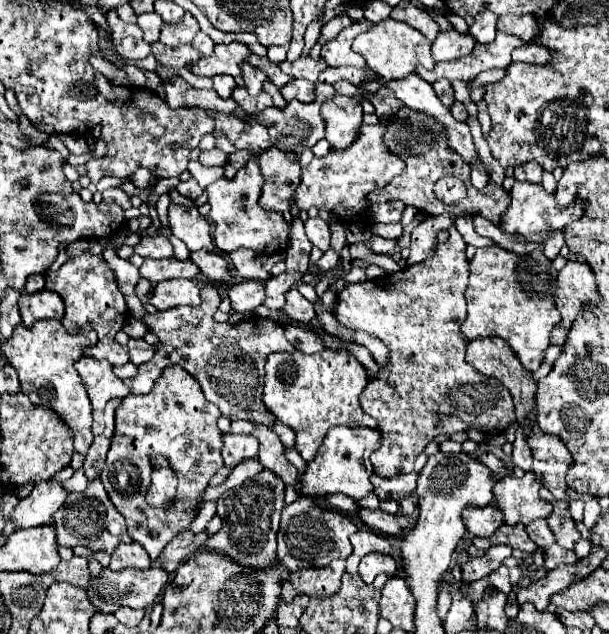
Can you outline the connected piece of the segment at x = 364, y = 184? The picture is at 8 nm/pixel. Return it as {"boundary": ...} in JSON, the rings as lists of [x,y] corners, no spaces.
{"boundary":[[[362,123],[354,145],[348,145],[346,149],[332,149],[328,155],[314,159],[308,167],[304,167],[302,181],[296,189],[296,205],[302,211],[318,207],[328,213],[336,213],[340,221],[348,223],[362,221],[362,213],[368,207],[366,195],[370,191],[382,189],[382,179],[392,179],[404,171],[404,161],[386,149],[382,135],[382,125]]]}

